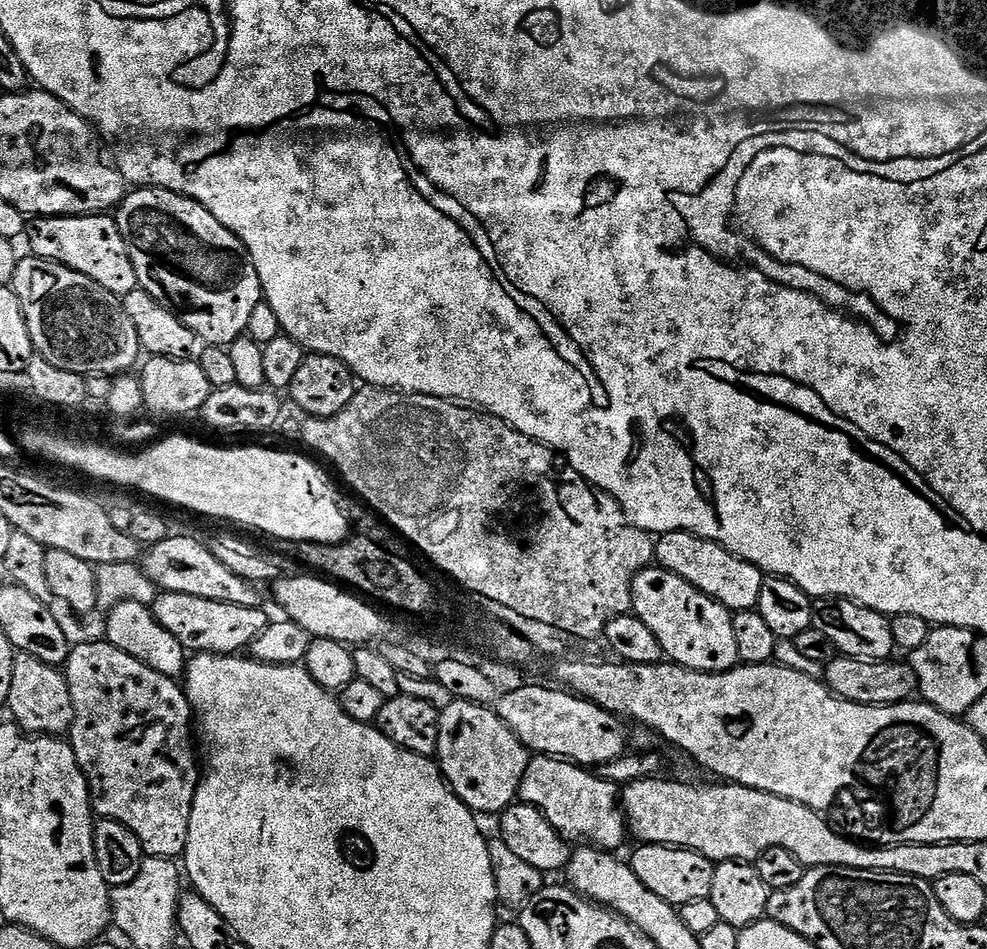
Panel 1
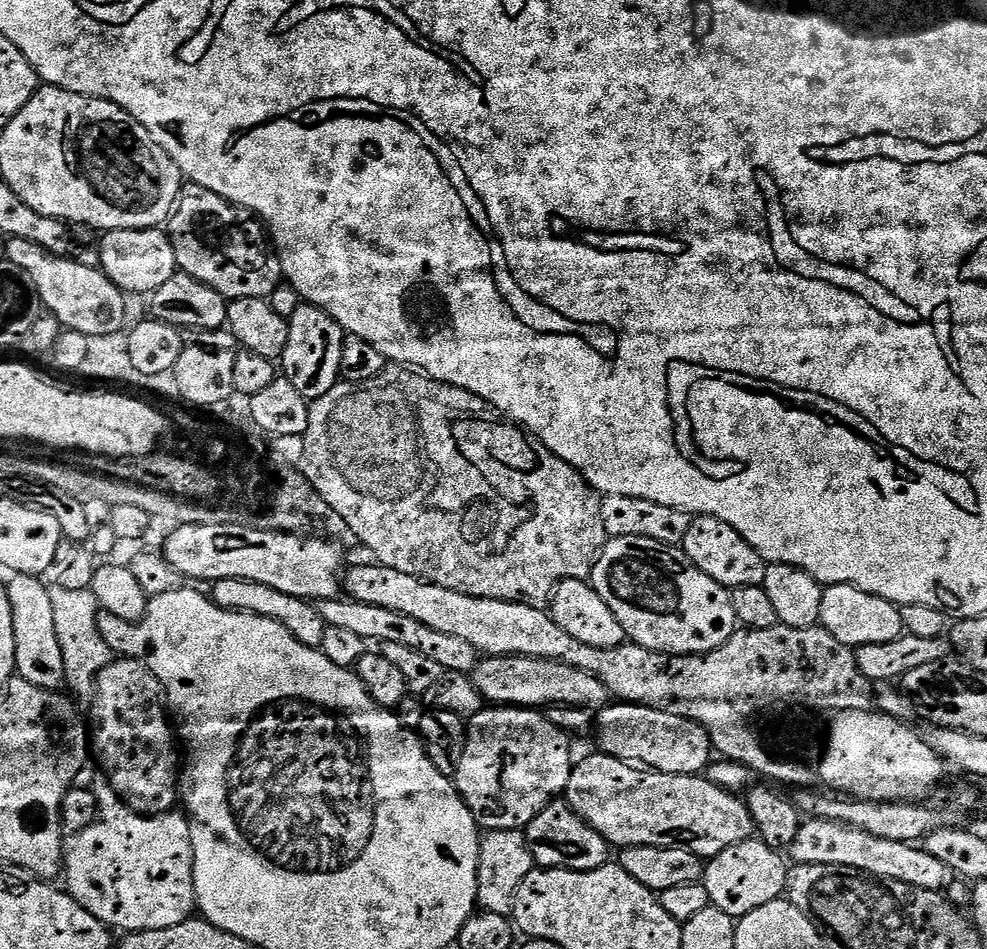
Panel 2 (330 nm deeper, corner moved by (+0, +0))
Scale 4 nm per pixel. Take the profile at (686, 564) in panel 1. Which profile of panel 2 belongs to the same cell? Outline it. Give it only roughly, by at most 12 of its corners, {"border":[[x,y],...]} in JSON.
{"border":[[693,518],[682,547],[731,590],[761,586],[768,561],[726,522]]}

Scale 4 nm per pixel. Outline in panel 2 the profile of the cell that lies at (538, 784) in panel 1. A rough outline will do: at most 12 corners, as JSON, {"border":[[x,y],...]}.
{"border":[[595,754],[566,802],[613,849],[711,858],[753,835],[739,795]]}

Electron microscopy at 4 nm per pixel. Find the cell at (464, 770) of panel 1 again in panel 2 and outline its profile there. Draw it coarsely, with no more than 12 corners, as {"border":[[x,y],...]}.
{"border":[[543,711],[466,724],[461,798],[484,830],[527,829],[567,789],[570,737]]}

